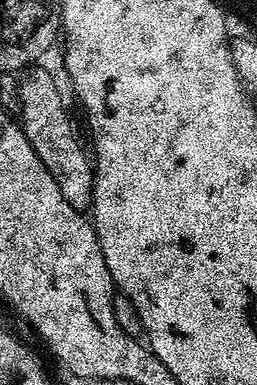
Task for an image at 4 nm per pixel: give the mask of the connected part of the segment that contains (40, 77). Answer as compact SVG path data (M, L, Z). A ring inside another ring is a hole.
M34 65L21 72L18 88L22 113L20 126L28 137L32 149L36 149L36 157L44 161L44 169L52 173L52 181L60 185L60 193L64 193L64 201L72 205L72 209L85 212L94 202L94 168L91 156L70 136L70 119L65 115L66 107L58 96L58 87L54 79L42 68Z

